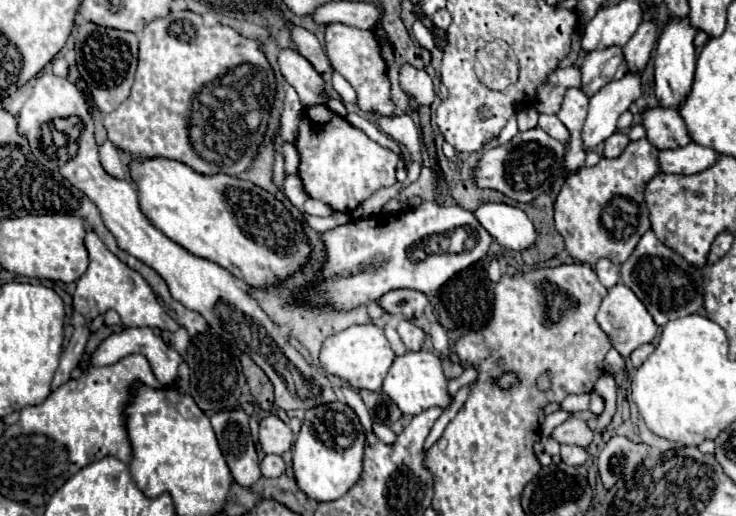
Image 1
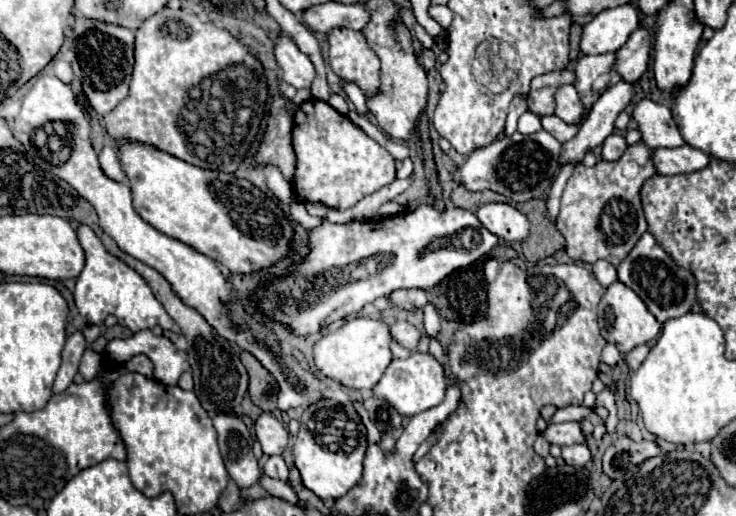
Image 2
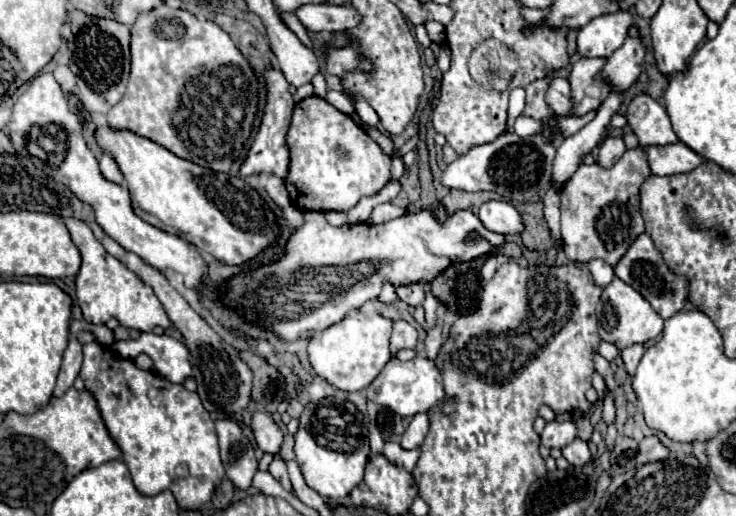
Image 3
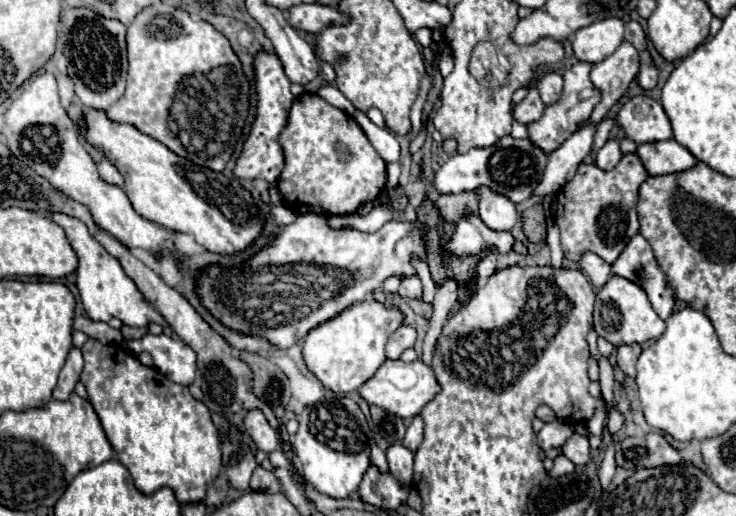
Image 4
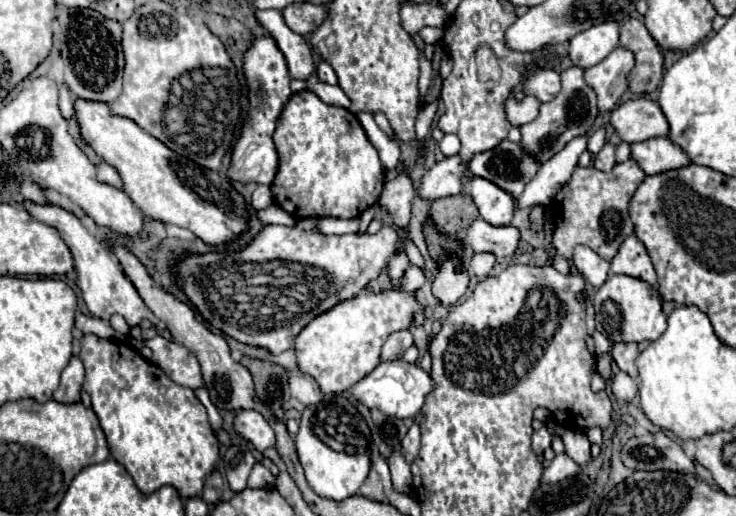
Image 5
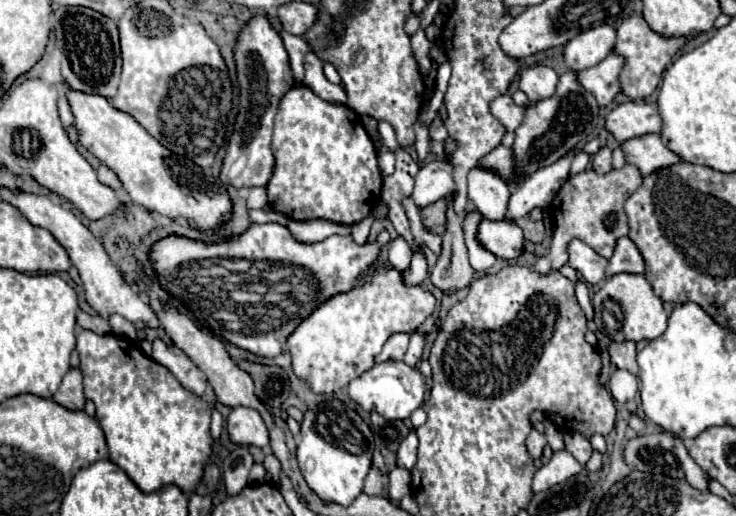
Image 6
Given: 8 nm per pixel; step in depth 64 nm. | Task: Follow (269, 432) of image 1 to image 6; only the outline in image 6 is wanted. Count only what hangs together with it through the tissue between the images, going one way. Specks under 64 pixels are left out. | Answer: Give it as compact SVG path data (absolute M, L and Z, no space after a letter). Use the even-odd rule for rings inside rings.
M236 406L226 420L228 438L234 444L252 444L258 448L266 448L270 444L268 428L260 414L246 406Z

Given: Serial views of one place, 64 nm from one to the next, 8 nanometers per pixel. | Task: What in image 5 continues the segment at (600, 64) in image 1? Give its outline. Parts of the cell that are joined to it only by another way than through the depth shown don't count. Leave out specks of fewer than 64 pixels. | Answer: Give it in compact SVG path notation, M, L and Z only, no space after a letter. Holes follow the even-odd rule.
M576 66L568 68L560 74L560 80L562 80L562 90L558 92L558 96L548 104L540 104L536 120L520 126L520 134L522 134L520 144L524 144L524 148L528 148L528 152L532 152L536 160L540 160L540 164L556 156L556 152L560 152L572 138L588 136L594 130L598 118L596 94L584 82L584 68L576 68Z

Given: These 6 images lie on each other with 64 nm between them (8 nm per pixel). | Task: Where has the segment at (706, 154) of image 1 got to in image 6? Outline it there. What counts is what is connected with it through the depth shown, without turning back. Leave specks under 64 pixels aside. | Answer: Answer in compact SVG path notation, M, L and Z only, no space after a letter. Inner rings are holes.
M658 134L636 136L632 140L622 142L620 148L626 156L626 162L636 166L642 172L642 176L680 162L680 158L660 140Z

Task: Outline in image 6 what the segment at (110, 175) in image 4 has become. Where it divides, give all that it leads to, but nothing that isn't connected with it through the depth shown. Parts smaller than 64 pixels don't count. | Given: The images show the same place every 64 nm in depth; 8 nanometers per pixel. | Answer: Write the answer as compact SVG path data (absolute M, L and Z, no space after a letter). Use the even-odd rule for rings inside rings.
M100 166L100 168L98 168L98 180L100 180L102 184L110 186L110 188L116 190L116 192L122 190L122 182L118 180L118 176L116 176L108 166Z

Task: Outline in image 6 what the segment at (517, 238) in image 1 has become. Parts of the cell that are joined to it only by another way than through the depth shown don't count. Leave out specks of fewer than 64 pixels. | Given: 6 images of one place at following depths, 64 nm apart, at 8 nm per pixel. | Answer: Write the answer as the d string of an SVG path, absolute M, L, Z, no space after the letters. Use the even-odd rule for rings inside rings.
M474 166L468 172L468 196L480 214L488 220L504 220L510 190L496 172L488 172L488 168Z

